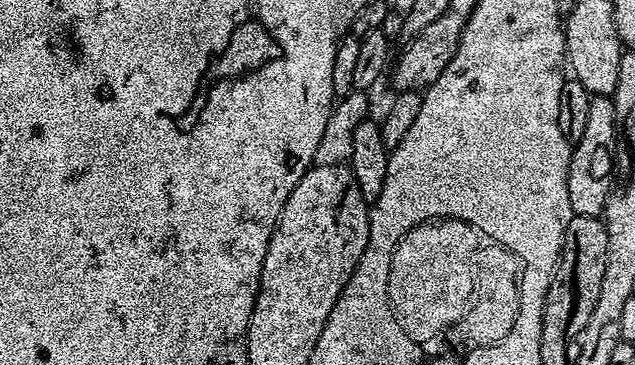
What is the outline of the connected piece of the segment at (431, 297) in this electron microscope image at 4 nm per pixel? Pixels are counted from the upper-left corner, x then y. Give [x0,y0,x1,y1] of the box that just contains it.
[387,218,477,346]

